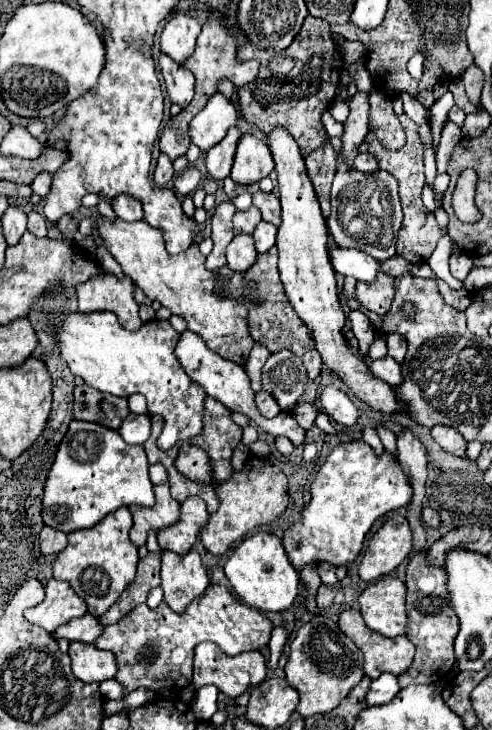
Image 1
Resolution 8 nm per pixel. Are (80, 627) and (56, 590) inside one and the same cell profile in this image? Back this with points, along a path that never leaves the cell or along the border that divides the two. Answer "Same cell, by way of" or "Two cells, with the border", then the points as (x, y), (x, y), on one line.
Two cells, with the border (53, 634), (59, 626), (88, 613)

